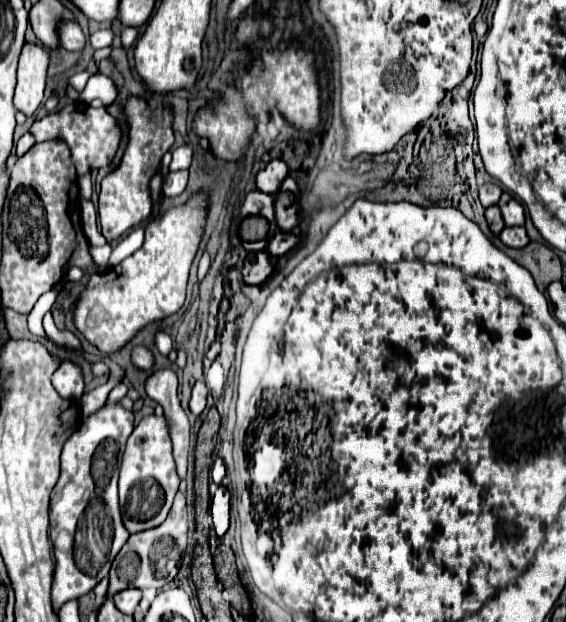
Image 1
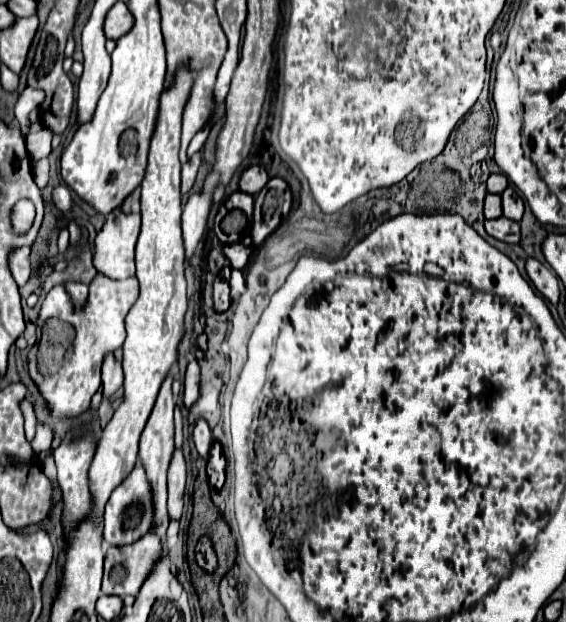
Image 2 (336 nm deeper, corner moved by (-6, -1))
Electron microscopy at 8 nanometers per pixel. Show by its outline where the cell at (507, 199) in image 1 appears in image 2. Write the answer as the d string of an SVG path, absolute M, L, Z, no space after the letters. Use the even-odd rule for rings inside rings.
M507 187L503 193L503 215L507 219L513 219L513 221L521 221L523 217L523 201L521 197L517 195L517 191L513 187Z

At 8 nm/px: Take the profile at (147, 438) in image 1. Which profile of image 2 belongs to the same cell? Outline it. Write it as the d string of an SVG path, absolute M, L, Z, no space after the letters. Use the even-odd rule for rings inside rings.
M135 465L133 473L111 493L105 505L105 535L103 537L109 545L117 545L117 547L131 545L149 531L151 519L153 519L153 509L151 509L149 481L141 465Z

